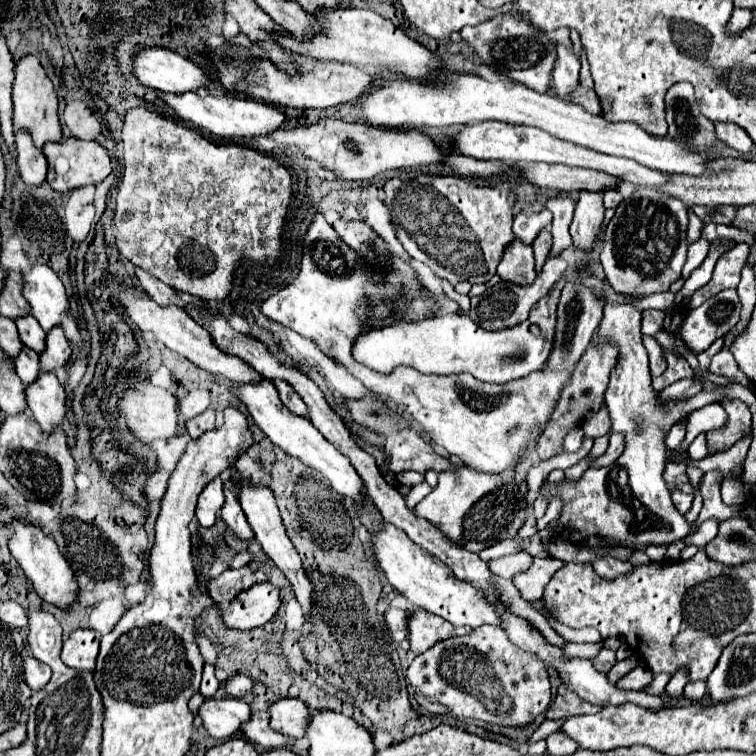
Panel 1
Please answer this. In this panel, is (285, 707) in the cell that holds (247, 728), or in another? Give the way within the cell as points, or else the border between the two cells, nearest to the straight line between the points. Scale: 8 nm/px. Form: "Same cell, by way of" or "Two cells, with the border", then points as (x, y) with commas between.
Two cells, with the border (268, 711), (269, 725), (271, 725), (272, 730), (276, 730), (276, 732), (283, 734), (285, 737), (293, 738), (295, 741)

